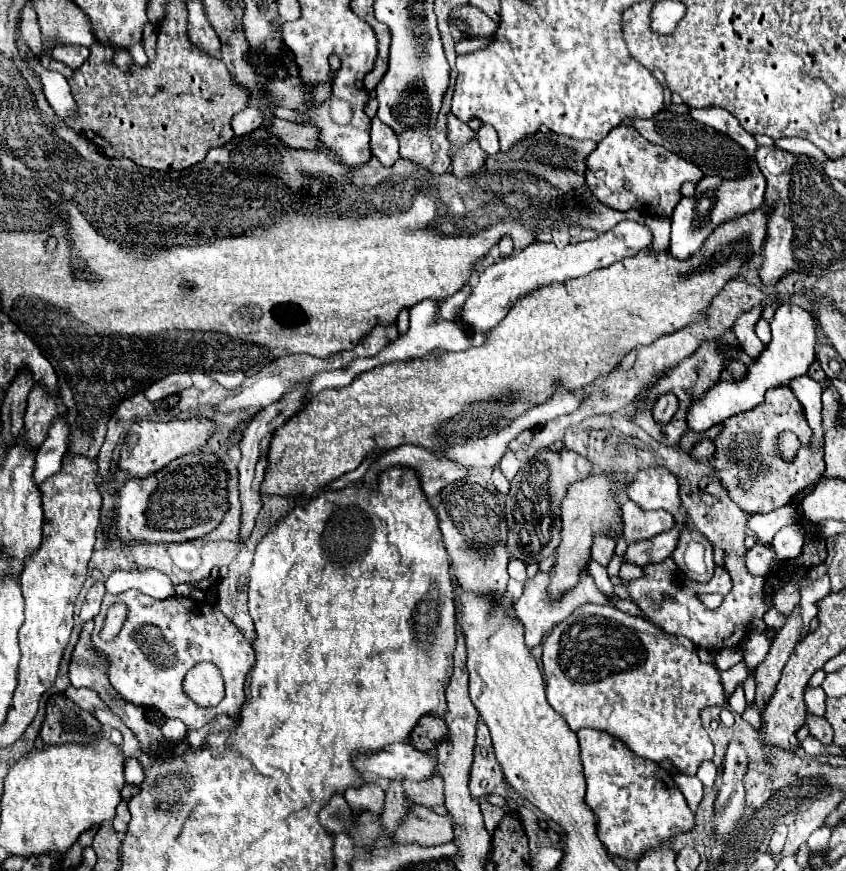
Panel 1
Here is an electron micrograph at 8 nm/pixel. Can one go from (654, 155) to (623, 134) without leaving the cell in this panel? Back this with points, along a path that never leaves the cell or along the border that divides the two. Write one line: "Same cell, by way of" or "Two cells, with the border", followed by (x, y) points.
Same cell, by way of (632, 149), (618, 143)

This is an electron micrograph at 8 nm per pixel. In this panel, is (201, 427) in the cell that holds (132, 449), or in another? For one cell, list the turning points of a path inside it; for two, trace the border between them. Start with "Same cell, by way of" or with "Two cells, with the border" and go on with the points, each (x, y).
Same cell, by way of (165, 442)

